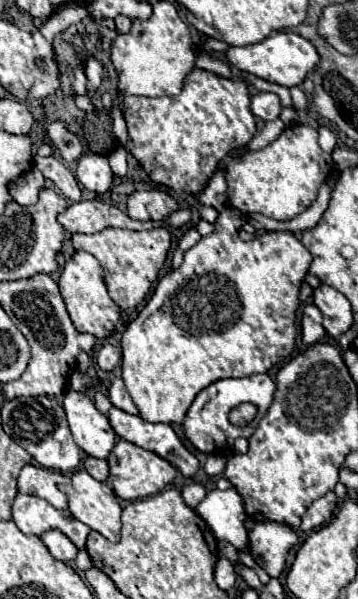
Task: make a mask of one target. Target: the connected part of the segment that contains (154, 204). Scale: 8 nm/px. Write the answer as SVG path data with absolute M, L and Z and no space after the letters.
M163 190L133 192L127 200L127 216L133 220L163 220L177 210L177 202Z

